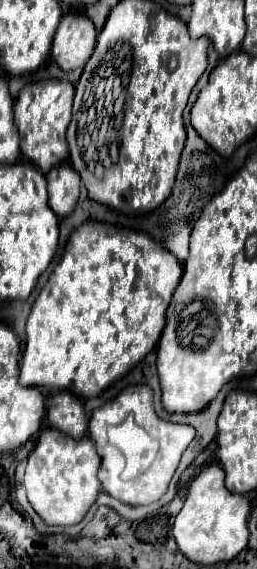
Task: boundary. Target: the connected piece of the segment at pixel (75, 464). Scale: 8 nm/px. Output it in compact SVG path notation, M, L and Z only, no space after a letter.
M56 428L42 430L36 448L28 456L24 474L24 486L30 506L48 526L74 526L82 522L100 494L100 482L96 476L98 466L100 456L96 454L94 442L90 438L72 440Z

